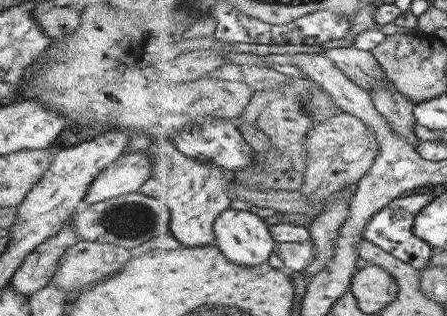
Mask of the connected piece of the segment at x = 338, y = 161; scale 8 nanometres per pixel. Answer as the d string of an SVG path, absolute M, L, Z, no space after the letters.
M343 111L315 126L307 136L307 174L305 184L298 191L308 200L322 202L345 187L359 184L360 180L374 167L380 153L380 140L374 130L362 119Z

